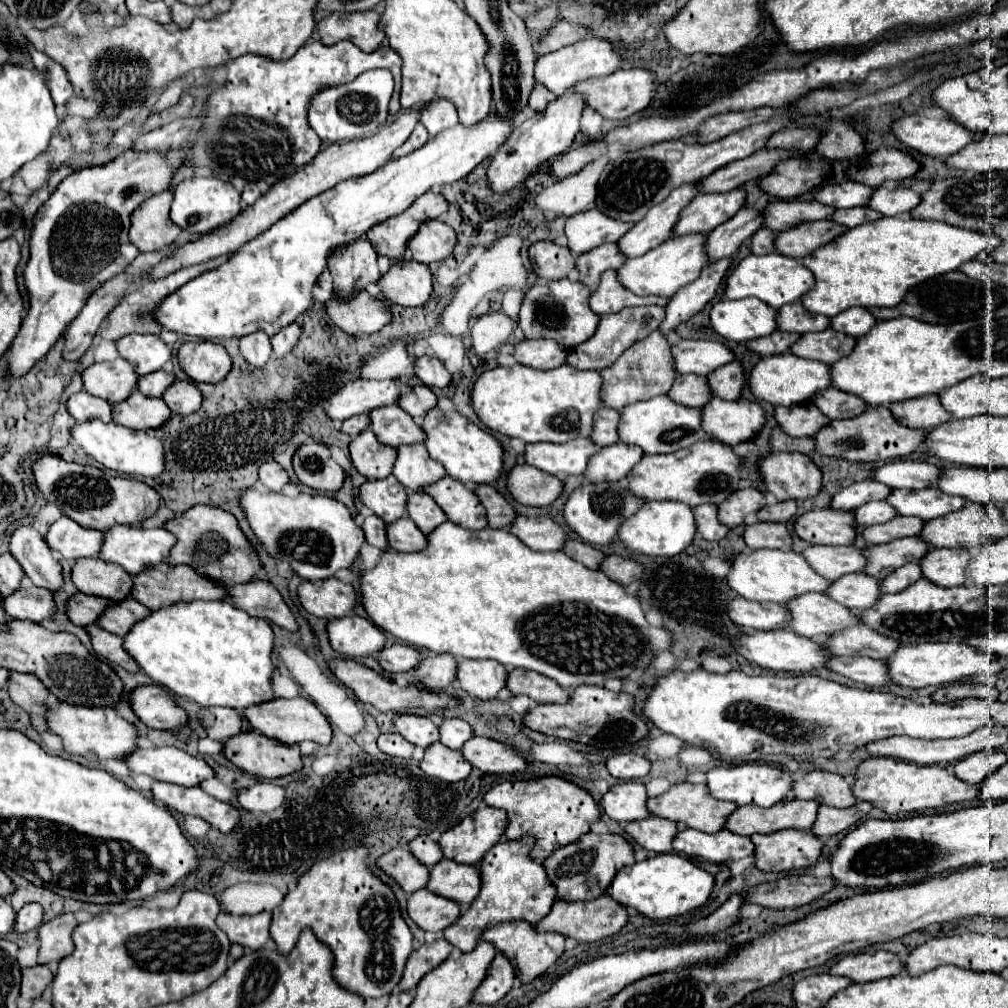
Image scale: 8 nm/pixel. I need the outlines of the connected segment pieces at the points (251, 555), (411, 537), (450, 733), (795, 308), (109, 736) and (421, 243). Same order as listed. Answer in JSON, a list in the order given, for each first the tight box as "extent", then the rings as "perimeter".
[{"extent":[165,506,261,586],"perimeter":[[[193,506],[187,510],[183,516],[173,518],[165,524],[169,532],[177,536],[177,548],[179,552],[171,552],[169,564],[187,564],[195,568],[199,574],[223,584],[223,586],[233,586],[233,584],[243,584],[243,582],[253,582],[261,580],[261,560],[257,550],[251,546],[247,536],[239,530],[239,524],[233,514],[221,510],[221,508],[211,508],[211,506]]]},{"extent":[387,516,427,552],"perimeter":[[[403,516],[401,520],[393,522],[387,528],[389,546],[395,552],[419,552],[427,546],[427,536],[415,526],[415,522],[409,516]]]},{"extent":[441,718,473,750],"perimeter":[[[447,718],[441,726],[441,742],[453,750],[461,750],[463,744],[473,736],[471,726],[461,718]]]},{"extent":[779,302,829,334],"perimeter":[[[801,302],[787,304],[779,308],[779,330],[783,332],[797,332],[797,334],[807,334],[807,332],[821,332],[829,328],[829,316],[821,314],[811,314],[809,310],[803,308]]]},{"extent":[45,702,137,760],"perimeter":[[[61,702],[51,706],[45,718],[49,722],[49,730],[63,738],[69,754],[95,756],[99,760],[125,760],[125,756],[137,750],[137,728],[123,720],[113,708],[85,708]]]},{"extent":[407,220,455,264],"perimeter":[[[427,220],[423,228],[419,228],[417,236],[407,244],[413,260],[421,264],[441,262],[451,256],[455,248],[455,230],[441,220]]]}]

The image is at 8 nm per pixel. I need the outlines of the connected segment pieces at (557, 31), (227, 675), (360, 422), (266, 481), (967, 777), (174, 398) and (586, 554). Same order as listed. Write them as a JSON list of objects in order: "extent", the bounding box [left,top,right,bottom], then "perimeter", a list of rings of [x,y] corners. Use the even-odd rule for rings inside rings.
[{"extent":[535,22,587,56],"perimeter":[[[557,22],[547,34],[545,38],[537,40],[535,44],[535,56],[543,56],[549,54],[553,50],[559,50],[561,46],[569,46],[575,44],[579,40],[583,40],[587,36],[587,28],[579,26],[579,24],[569,24],[569,22]]]},{"extent":[123,600,275,710],"perimeter":[[[195,600],[179,602],[167,608],[151,612],[145,620],[137,622],[133,630],[123,638],[125,650],[137,660],[139,668],[155,680],[155,684],[169,688],[173,694],[189,698],[203,708],[227,706],[245,710],[247,706],[269,702],[275,698],[271,690],[273,664],[273,630],[263,618],[249,616],[245,610],[231,606],[225,600]]]},{"extent":[343,414,371,436],"perimeter":[[[361,414],[361,416],[355,416],[355,418],[347,418],[347,420],[343,422],[343,432],[357,436],[357,434],[361,434],[365,428],[369,428],[369,424],[371,424],[371,420],[369,420],[367,414]]]},{"extent":[259,460,289,492],"perimeter":[[[273,460],[261,464],[261,468],[259,468],[259,480],[271,492],[281,492],[283,486],[289,484],[287,472],[277,462],[273,462]]]},{"extent":[953,750,1007,786],"perimeter":[[[991,750],[991,752],[975,752],[963,760],[959,760],[955,766],[953,766],[953,774],[975,786],[975,784],[981,784],[993,770],[1001,768],[1003,762],[1007,762],[1007,756],[1001,752],[1001,750]]]},{"extent":[163,380,203,414],"perimeter":[[[177,380],[175,384],[171,384],[171,388],[167,388],[163,400],[173,414],[193,414],[195,410],[199,410],[203,396],[193,382]]]},{"extent":[563,540,605,568],"perimeter":[[[569,540],[563,548],[563,552],[567,556],[571,556],[573,560],[585,564],[587,568],[599,568],[601,566],[601,560],[605,558],[605,554],[597,548],[593,548],[591,544],[587,542],[581,542],[581,540]]]}]

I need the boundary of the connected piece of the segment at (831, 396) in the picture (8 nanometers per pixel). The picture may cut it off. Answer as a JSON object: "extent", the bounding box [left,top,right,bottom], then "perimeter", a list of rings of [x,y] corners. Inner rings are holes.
{"extent":[813,388,867,420],"perimeter":[[[829,388],[823,394],[819,394],[813,404],[827,414],[827,418],[835,420],[835,418],[855,418],[859,414],[863,414],[863,410],[867,410],[867,402],[863,402],[861,398],[847,394],[843,390],[837,388]]]}

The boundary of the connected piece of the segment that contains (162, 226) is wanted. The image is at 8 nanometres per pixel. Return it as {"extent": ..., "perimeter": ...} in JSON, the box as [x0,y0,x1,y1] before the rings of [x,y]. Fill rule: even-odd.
{"extent":[129,192,181,252],"perimeter":[[[161,192],[147,202],[143,202],[131,216],[131,228],[129,228],[129,240],[141,250],[141,252],[155,252],[169,244],[173,244],[181,228],[175,226],[169,218],[173,194]]]}

